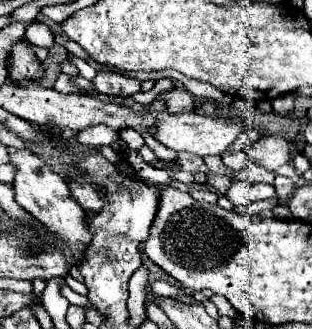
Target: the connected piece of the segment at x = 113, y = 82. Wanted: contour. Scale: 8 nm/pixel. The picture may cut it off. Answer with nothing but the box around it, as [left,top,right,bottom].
[93,71,141,97]

